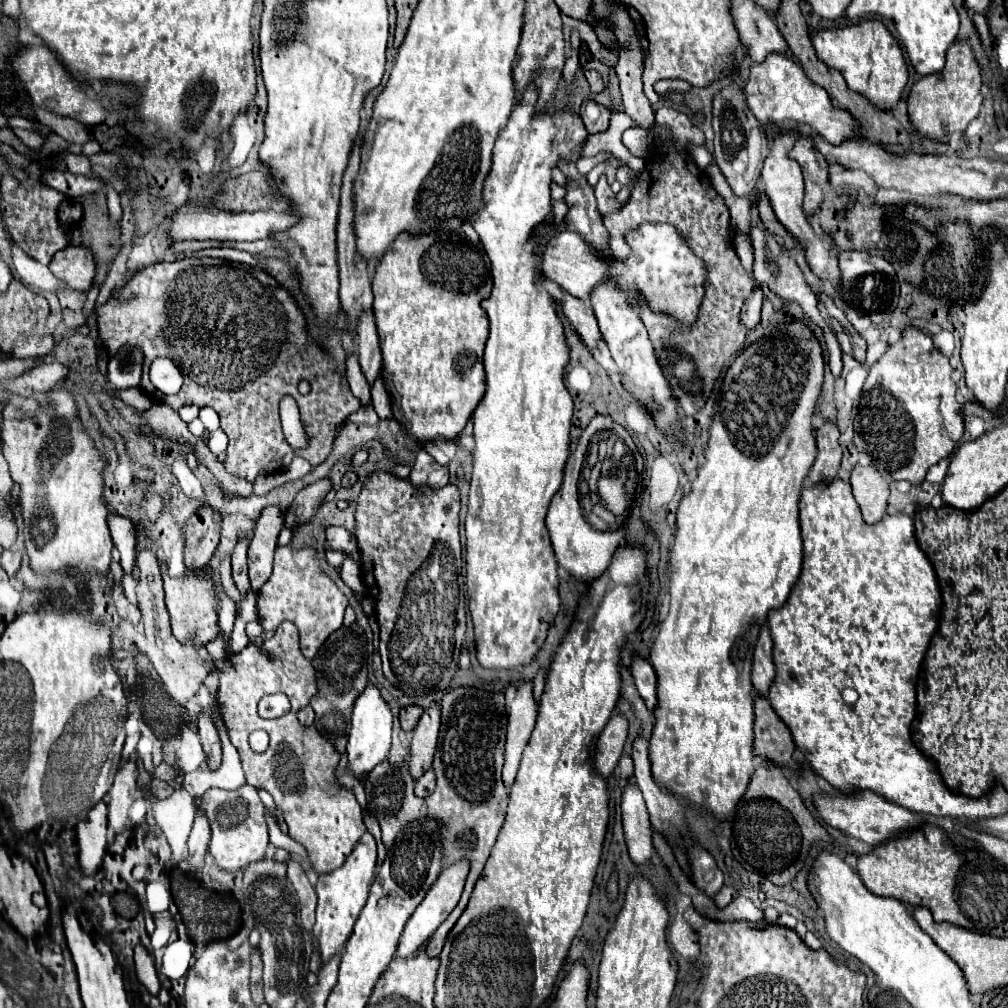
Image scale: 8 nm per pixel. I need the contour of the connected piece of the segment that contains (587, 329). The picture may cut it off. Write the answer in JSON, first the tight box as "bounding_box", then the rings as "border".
{"bounding_box":[562,292,600,348],"border":[[[564,292],[562,312],[570,320],[574,330],[580,334],[580,338],[584,338],[592,348],[598,348],[600,330],[598,330],[598,324],[596,324],[594,310],[588,308],[586,302],[582,302],[576,296],[570,296],[568,292]]]}

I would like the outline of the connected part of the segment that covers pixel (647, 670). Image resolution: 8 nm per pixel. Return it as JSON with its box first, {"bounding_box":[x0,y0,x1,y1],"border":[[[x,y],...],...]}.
{"bounding_box":[630,654,656,710],"border":[[[638,654],[632,656],[632,666],[630,666],[634,684],[640,692],[640,696],[644,698],[648,710],[654,710],[656,706],[656,674],[652,670],[652,666]]]}

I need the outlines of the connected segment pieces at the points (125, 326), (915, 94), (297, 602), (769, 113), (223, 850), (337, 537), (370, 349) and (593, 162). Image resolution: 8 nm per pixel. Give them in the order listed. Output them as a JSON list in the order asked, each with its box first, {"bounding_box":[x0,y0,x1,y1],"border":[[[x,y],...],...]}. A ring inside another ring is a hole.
[{"bounding_box":[96,258,360,482],"border":[[[182,258],[182,260],[174,260],[174,262],[158,262],[158,264],[152,264],[152,266],[146,266],[142,268],[140,272],[136,272],[122,288],[114,290],[110,300],[102,306],[98,306],[96,310],[96,322],[98,322],[98,336],[100,336],[100,342],[104,344],[106,348],[106,354],[112,358],[122,346],[132,346],[132,348],[140,348],[142,354],[144,354],[144,370],[142,370],[142,382],[140,382],[140,388],[154,396],[156,398],[156,392],[154,388],[150,386],[150,380],[148,380],[148,368],[152,364],[152,360],[156,360],[158,356],[170,356],[176,366],[180,368],[180,372],[186,376],[180,392],[176,396],[160,396],[156,398],[158,402],[164,402],[168,404],[174,412],[178,412],[182,406],[198,406],[198,408],[204,408],[204,406],[210,406],[218,412],[220,416],[220,428],[226,432],[226,436],[230,438],[230,444],[228,444],[228,450],[226,450],[226,460],[224,460],[224,466],[226,466],[226,472],[230,472],[232,476],[236,478],[242,478],[242,480],[248,480],[248,482],[256,482],[256,478],[260,474],[278,474],[282,470],[288,468],[288,464],[296,458],[296,456],[302,456],[306,458],[312,466],[318,466],[326,460],[326,456],[330,454],[332,450],[332,442],[334,442],[334,436],[336,436],[336,430],[342,426],[344,418],[352,412],[356,412],[360,408],[360,402],[350,394],[350,390],[346,388],[342,392],[342,384],[340,384],[340,376],[336,374],[336,364],[334,360],[328,356],[326,350],[322,350],[316,342],[310,342],[308,340],[308,334],[306,334],[306,320],[304,320],[304,314],[296,308],[296,302],[292,300],[290,292],[286,288],[280,288],[278,282],[274,278],[270,278],[266,272],[262,272],[260,268],[254,268],[254,266],[248,266],[248,264],[240,264],[240,262],[230,262],[230,260],[220,260],[220,258]],[[300,380],[308,380],[310,382],[310,394],[302,396],[298,392],[298,384]],[[286,394],[292,394],[298,402],[298,408],[300,408],[300,420],[304,424],[304,430],[308,434],[308,446],[302,448],[302,450],[294,450],[284,434],[282,434],[282,426],[280,426],[280,416],[278,416],[278,404],[282,400],[282,396]]]},{"bounding_box":[908,42,982,142],"border":[[[954,42],[946,52],[946,66],[942,72],[920,78],[908,96],[908,120],[914,130],[928,140],[948,142],[950,134],[962,134],[968,124],[978,116],[982,96],[982,74],[974,60],[968,42]]]},{"bounding_box":[258,546,346,660],"border":[[[290,546],[276,548],[272,576],[258,590],[258,620],[264,632],[274,632],[280,622],[290,620],[300,632],[302,654],[312,660],[324,640],[342,626],[346,606],[346,596],[334,586],[328,576],[322,574],[312,550],[292,552]]]},{"bounding_box":[746,52,858,144],"border":[[[772,52],[762,64],[750,66],[746,94],[748,106],[760,124],[780,124],[784,120],[792,120],[808,126],[812,132],[820,134],[832,144],[840,144],[846,138],[856,138],[858,124],[852,120],[850,112],[832,108],[828,92],[824,92],[824,88],[818,84],[810,84],[810,80],[804,76],[804,70],[792,58],[782,56],[780,52]]]},{"bounding_box":[198,784,268,874],"border":[[[244,784],[238,790],[210,788],[200,798],[198,806],[208,818],[212,830],[212,838],[208,844],[208,860],[212,860],[220,870],[236,874],[264,856],[268,848],[268,830],[264,820],[264,804],[254,786]]]},{"bounding_box":[326,526,356,554],"border":[[[328,526],[326,528],[326,548],[336,550],[336,552],[356,554],[356,538],[346,528]]]},{"bounding_box":[358,310,380,386],"border":[[[372,310],[364,314],[360,320],[360,344],[358,344],[358,360],[364,372],[364,378],[370,386],[374,386],[376,378],[380,376],[380,342],[376,336],[376,324],[372,320]]]},{"bounding_box":[576,152,610,174],"border":[[[601,152],[594,157],[582,158],[576,162],[576,167],[581,174],[588,174],[597,164],[605,162],[610,156],[608,152]]]}]

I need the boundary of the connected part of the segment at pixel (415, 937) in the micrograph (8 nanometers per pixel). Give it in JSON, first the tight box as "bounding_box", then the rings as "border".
{"bounding_box":[396,862,468,958],"border":[[[460,862],[460,864],[454,864],[450,868],[446,868],[438,880],[432,884],[432,888],[426,892],[424,900],[420,902],[420,908],[416,908],[416,912],[410,916],[408,924],[404,926],[404,932],[400,936],[400,942],[398,942],[398,950],[396,950],[396,958],[406,958],[406,956],[414,956],[422,944],[426,944],[426,940],[436,932],[436,928],[448,918],[448,914],[456,908],[458,900],[460,900],[460,894],[462,894],[462,888],[464,888],[464,880],[468,876],[468,864]]]}

